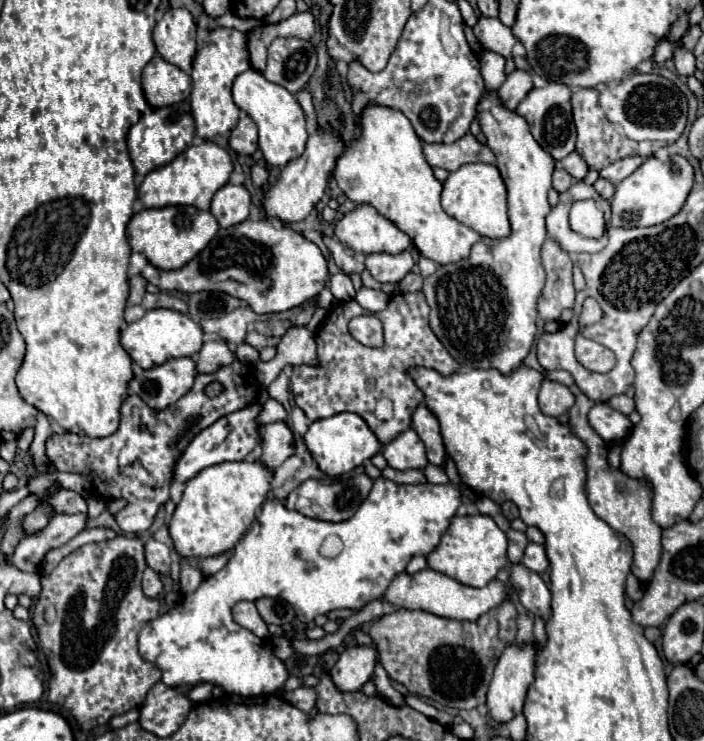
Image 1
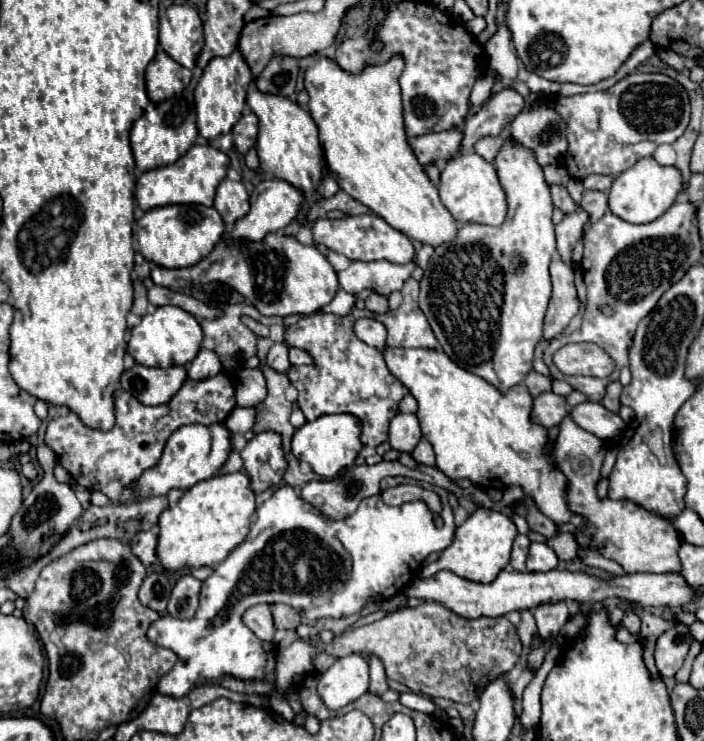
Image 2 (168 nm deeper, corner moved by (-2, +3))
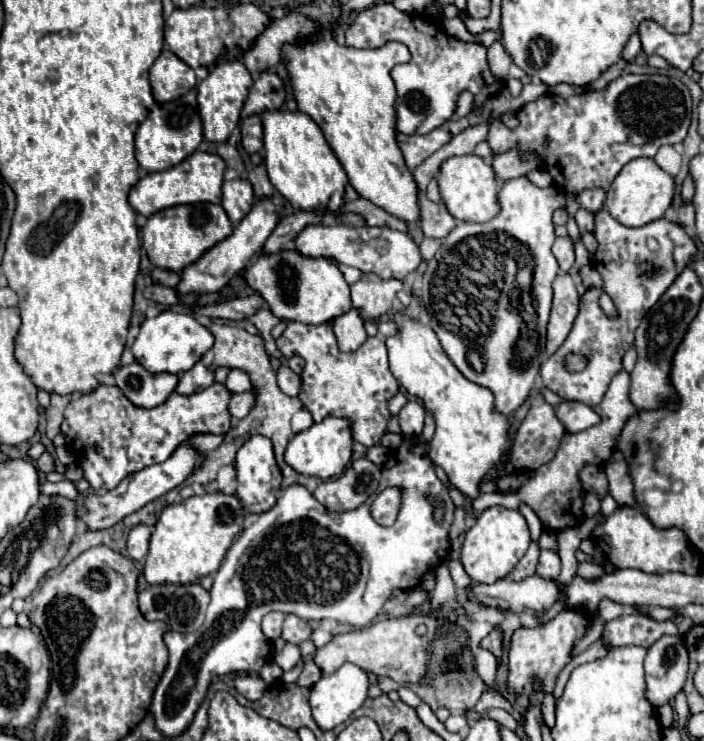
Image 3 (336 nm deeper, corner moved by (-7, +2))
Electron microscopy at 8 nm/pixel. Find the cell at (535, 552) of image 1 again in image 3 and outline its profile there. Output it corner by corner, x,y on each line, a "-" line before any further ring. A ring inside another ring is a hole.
542,550
536,574
546,580
556,580
560,574
560,556
552,550

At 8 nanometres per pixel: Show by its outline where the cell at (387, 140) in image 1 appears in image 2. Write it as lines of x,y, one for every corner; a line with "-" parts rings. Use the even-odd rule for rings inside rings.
319,57
311,69
305,71
305,89
309,93
309,113
319,127
319,141
325,153
329,175
339,187
353,199
367,205
379,217
383,217
393,229
405,233
409,239
423,245
443,245
457,237
459,221
439,201
439,191
425,173
425,167
417,161
403,123
403,105
399,75
403,71
403,59
393,57
385,65
365,67
363,73
353,75
343,71
335,61

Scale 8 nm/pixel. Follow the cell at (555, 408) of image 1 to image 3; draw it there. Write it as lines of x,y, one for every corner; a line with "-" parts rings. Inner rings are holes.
542,404
530,408
520,424
512,442
510,460
516,470
538,470
538,466
550,462
560,446
564,426
554,414
554,406

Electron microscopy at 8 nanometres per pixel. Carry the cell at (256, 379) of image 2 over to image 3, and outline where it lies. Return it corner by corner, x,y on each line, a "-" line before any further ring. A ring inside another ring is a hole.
242,392
242,394
234,394
232,398
230,398
230,416
234,418
234,420
240,420
240,418
244,418
248,412
250,412
250,408
254,406
254,394
252,392

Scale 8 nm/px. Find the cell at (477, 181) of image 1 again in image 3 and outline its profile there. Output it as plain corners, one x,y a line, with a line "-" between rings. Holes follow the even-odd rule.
464,154
464,156
452,156
446,162
442,162
440,176
438,176
438,188
440,188
440,196
448,212
458,220
488,222
500,212
498,182
496,182
494,170
480,156

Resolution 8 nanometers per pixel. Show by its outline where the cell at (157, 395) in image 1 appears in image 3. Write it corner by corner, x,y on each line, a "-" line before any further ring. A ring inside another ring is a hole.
138,362
130,366
116,368
114,372
116,386
124,392
124,396
134,402
134,406
142,408
154,408
166,402
166,398
174,392
178,378
174,374
162,372
162,374
152,374

